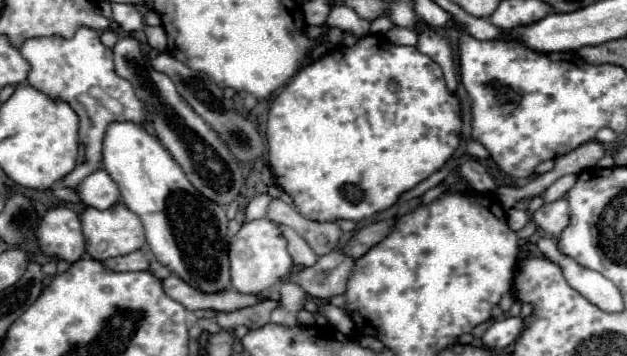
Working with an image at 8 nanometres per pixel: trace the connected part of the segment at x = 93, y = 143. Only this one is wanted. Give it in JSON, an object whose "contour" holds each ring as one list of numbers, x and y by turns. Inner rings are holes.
{"contour":[[79,28,71,40,65,38,31,38,21,46,21,56,31,64,31,72,27,82,47,94,49,98,67,102,79,116,79,140,85,144,85,160,69,172,61,184,69,190,77,190,81,180,103,168,101,162,101,142,105,130,111,122,133,122,143,124,151,122,151,116,135,96,129,80,123,80,115,74,113,68,113,52,103,46,99,40,99,32,91,28]]}

